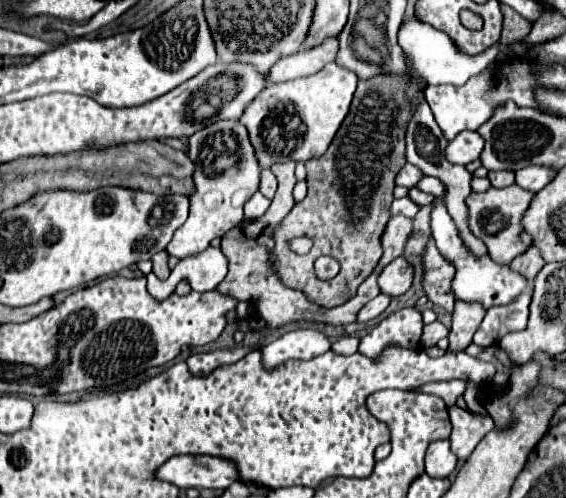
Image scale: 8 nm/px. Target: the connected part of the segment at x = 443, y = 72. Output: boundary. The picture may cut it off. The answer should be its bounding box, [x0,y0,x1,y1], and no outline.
[398,16,500,86]

